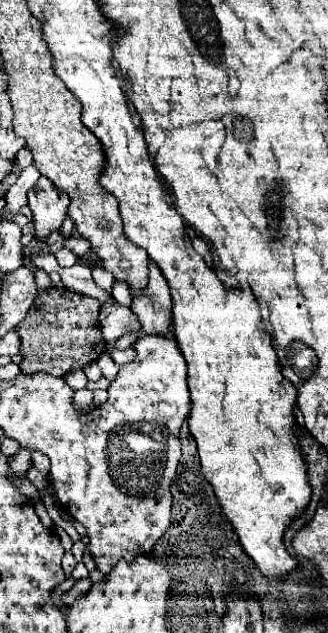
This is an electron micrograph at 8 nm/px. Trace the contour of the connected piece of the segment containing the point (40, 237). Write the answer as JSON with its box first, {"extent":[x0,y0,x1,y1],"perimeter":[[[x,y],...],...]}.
{"extent":[29,176,69,248],"perimeter":[[[41,176],[37,184],[29,190],[29,208],[33,212],[33,224],[35,224],[35,240],[37,246],[43,248],[47,244],[47,238],[53,232],[59,232],[67,208],[69,208],[69,198],[65,194],[59,194],[59,190],[49,182],[49,178]]]}

